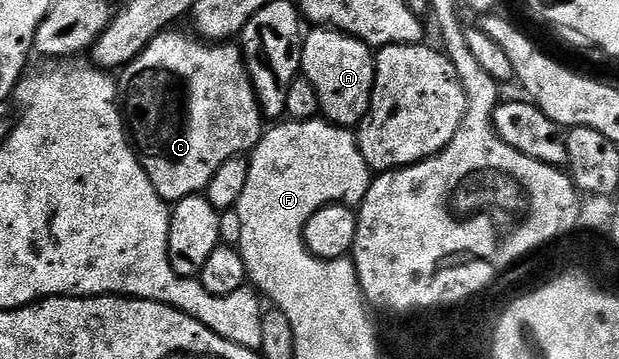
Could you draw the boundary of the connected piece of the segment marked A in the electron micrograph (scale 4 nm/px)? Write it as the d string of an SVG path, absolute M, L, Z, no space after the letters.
M318 25L310 30L305 32L302 41L301 74L312 85L312 89L316 89L321 114L329 122L337 123L338 126L347 129L357 128L370 108L370 94L374 88L375 52L363 39L358 39L352 34L347 34L329 25Z

